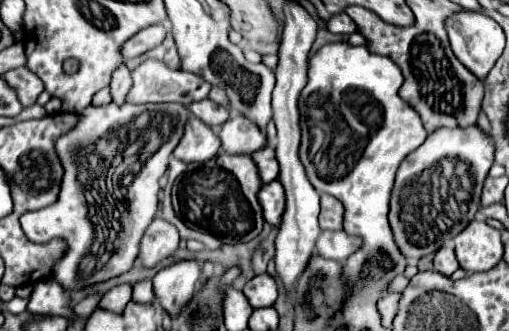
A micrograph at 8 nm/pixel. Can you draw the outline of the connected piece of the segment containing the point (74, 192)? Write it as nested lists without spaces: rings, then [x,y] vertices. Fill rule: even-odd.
[[[111,102],[107,106],[87,106],[83,112],[79,112],[79,124],[55,142],[57,154],[65,168],[65,178],[61,184],[59,200],[51,204],[49,208],[23,214],[21,226],[31,242],[41,244],[53,238],[67,240],[69,250],[65,252],[65,258],[57,262],[57,266],[53,268],[53,278],[59,280],[67,290],[75,290],[81,286],[109,280],[113,276],[127,272],[135,264],[141,238],[159,208],[159,196],[157,196],[161,190],[159,180],[167,172],[169,156],[175,150],[177,142],[181,140],[181,134],[185,132],[187,120],[189,120],[189,108],[179,106],[179,102],[139,104],[139,106],[135,104],[117,106]],[[95,168],[99,172],[103,168],[103,176],[99,176],[103,178],[103,182],[97,182],[105,186],[103,192],[101,190],[89,192],[89,186],[93,186],[91,180],[93,180]]]

